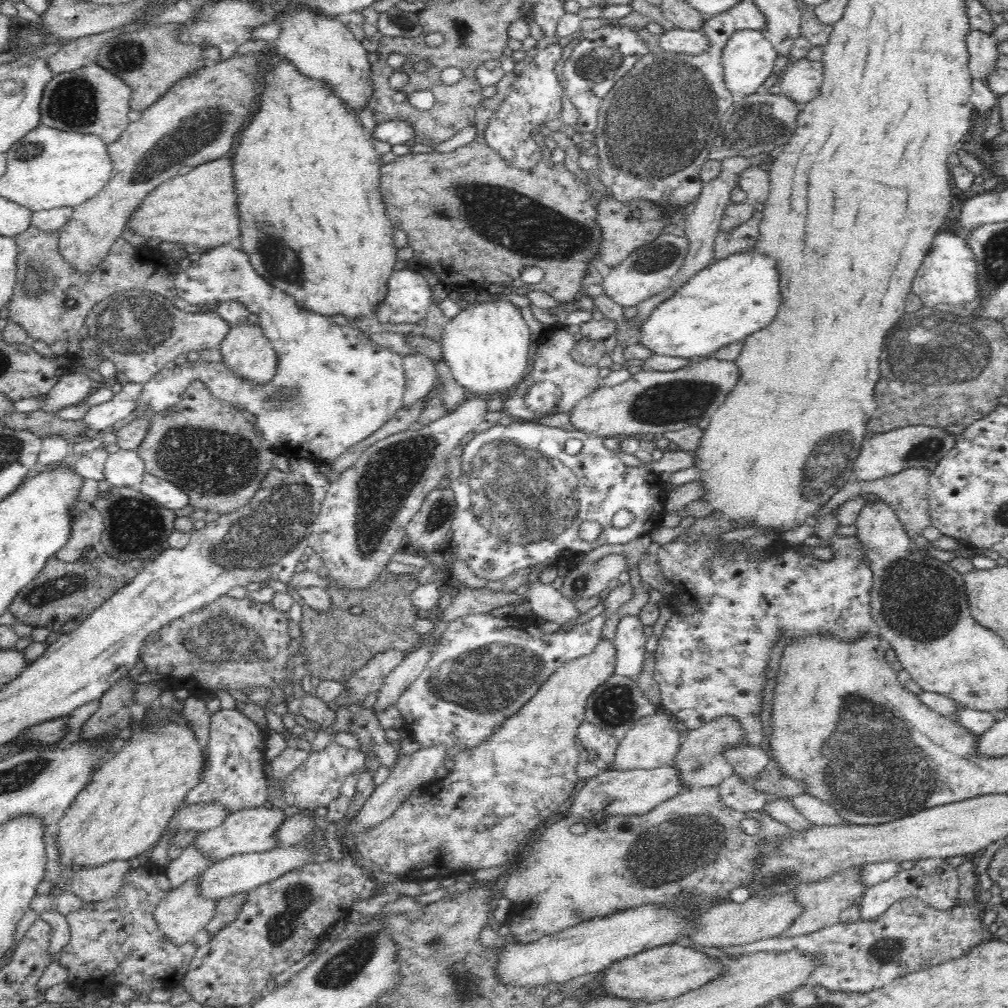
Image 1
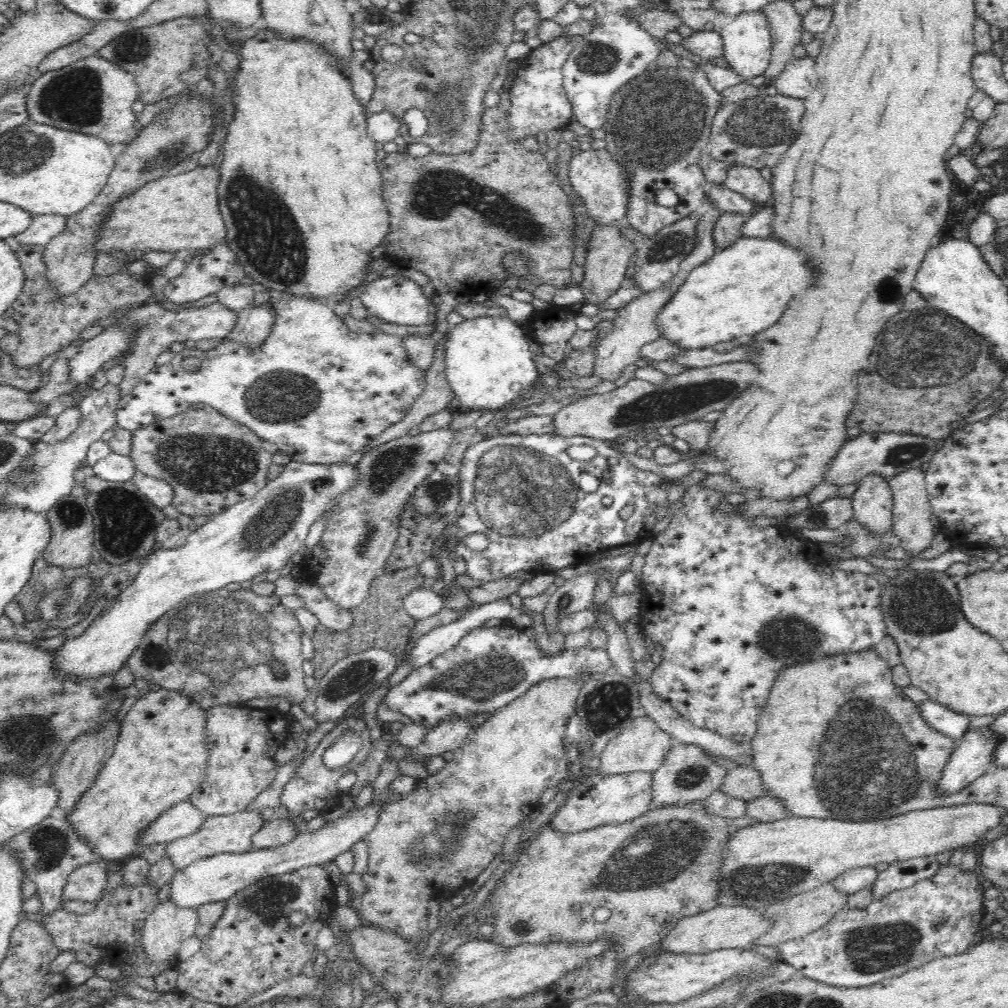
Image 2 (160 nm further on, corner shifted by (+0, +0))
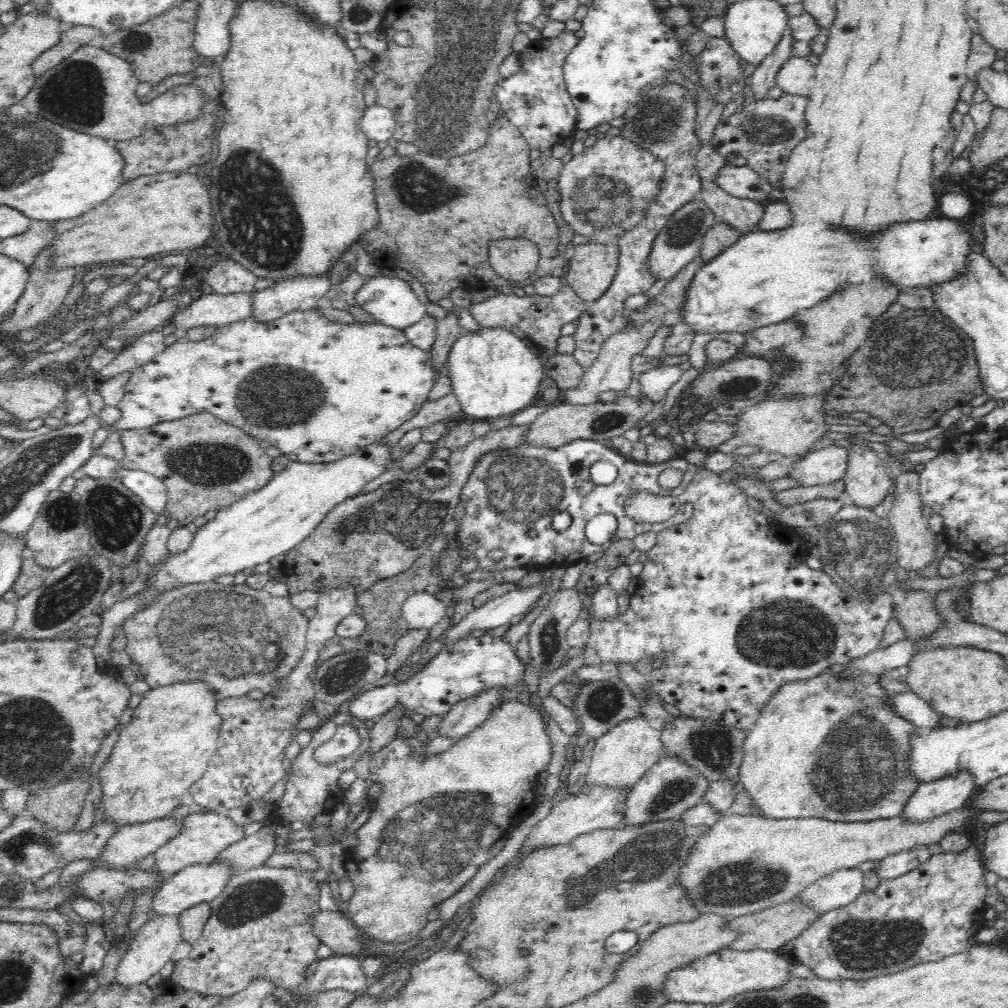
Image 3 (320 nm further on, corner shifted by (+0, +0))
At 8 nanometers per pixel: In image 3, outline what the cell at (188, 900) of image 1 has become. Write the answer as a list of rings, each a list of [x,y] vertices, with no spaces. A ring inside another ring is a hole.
[[[174,914],[171,916],[156,915],[153,920],[146,922],[130,943],[130,948],[119,961],[116,968],[115,984],[121,984],[125,988],[145,983],[148,978],[160,972],[161,968],[166,966],[166,962],[172,960],[172,954],[176,946],[182,942],[182,929],[180,929],[180,916]]]

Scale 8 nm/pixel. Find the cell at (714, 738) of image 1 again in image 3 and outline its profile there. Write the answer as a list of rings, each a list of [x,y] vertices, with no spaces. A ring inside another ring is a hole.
[[[664,754],[652,768],[649,768],[636,784],[633,784],[625,798],[625,809],[622,826],[640,826],[640,824],[652,824],[660,820],[679,820],[681,814],[703,800],[705,790],[710,784],[703,774],[696,771],[693,766],[688,766],[681,758],[672,756],[668,758]]]

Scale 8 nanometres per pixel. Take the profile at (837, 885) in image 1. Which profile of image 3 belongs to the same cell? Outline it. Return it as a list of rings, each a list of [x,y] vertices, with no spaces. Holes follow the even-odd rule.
[[[798,898],[792,901],[774,905],[758,912],[745,914],[742,917],[730,918],[728,921],[728,929],[736,931],[738,938],[732,941],[731,948],[734,950],[749,951],[754,949],[764,949],[778,951],[778,949],[786,942],[792,941],[804,930],[808,930],[808,926],[813,924],[820,918],[813,908],[804,905]]]

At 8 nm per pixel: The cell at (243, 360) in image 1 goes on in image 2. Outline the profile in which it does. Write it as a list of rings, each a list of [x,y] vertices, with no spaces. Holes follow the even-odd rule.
[[[268,302],[262,306],[250,304],[239,312],[238,320],[228,337],[232,341],[244,343],[248,349],[255,349],[271,333],[273,324],[274,311],[270,309]]]

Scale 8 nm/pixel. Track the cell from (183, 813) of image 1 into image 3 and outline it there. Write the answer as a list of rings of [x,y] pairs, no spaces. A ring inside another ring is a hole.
[[[163,817],[150,822],[121,826],[108,839],[104,854],[96,861],[114,868],[136,866],[179,833],[183,818]]]

